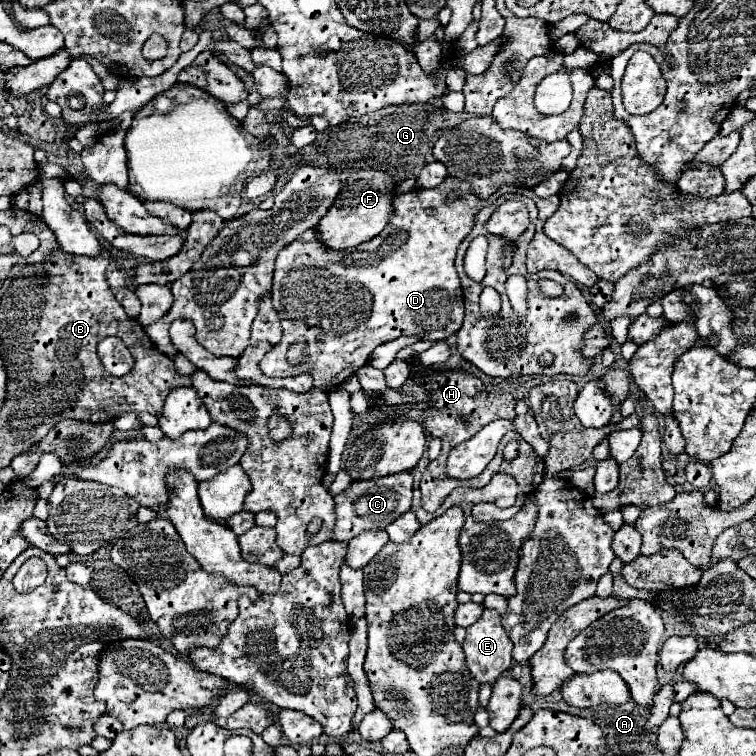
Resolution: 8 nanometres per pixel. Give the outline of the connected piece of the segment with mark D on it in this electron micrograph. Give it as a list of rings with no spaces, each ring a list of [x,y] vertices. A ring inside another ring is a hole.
[[[448,176],[448,178],[446,178],[440,186],[436,186],[436,188],[430,188],[430,190],[412,190],[412,192],[408,192],[408,194],[402,194],[402,196],[392,198],[392,210],[394,210],[394,214],[392,214],[390,222],[386,224],[386,228],[384,228],[376,238],[372,238],[372,240],[368,240],[368,242],[364,242],[364,244],[360,244],[360,246],[356,246],[356,248],[344,250],[344,252],[334,252],[334,250],[324,248],[324,246],[318,242],[316,230],[306,230],[306,232],[302,232],[292,244],[288,244],[288,246],[278,254],[278,258],[276,258],[276,266],[274,266],[274,288],[272,288],[272,290],[274,290],[274,296],[272,296],[274,308],[278,310],[278,316],[280,316],[280,320],[282,320],[284,334],[282,334],[282,340],[262,358],[260,370],[262,370],[266,376],[274,376],[274,378],[298,376],[298,374],[308,372],[308,374],[312,374],[312,378],[314,378],[314,388],[318,388],[318,390],[330,390],[332,386],[342,384],[342,382],[344,382],[348,376],[352,376],[360,366],[364,366],[364,364],[368,362],[372,350],[374,350],[376,346],[384,344],[384,342],[396,340],[396,338],[400,338],[400,336],[422,336],[422,338],[426,338],[426,340],[436,342],[436,340],[446,340],[450,334],[458,332],[460,326],[462,326],[462,320],[464,320],[464,298],[462,298],[460,278],[458,278],[456,268],[454,268],[456,250],[458,250],[458,246],[462,244],[462,240],[472,232],[476,214],[478,214],[484,206],[494,204],[494,200],[496,200],[498,196],[502,196],[502,194],[506,194],[506,192],[512,192],[512,190],[504,190],[504,186],[502,186],[492,198],[480,200],[480,198],[476,198],[472,192],[468,192],[468,186],[470,186],[468,182]],[[452,192],[458,192],[458,200],[448,202],[446,198],[448,198]],[[298,336],[308,336],[310,362],[308,362],[308,364],[302,364],[302,366],[298,366],[298,368],[294,368],[294,366],[290,366],[290,364],[286,362],[286,352],[288,352],[288,348],[292,346],[292,342],[294,342]]]

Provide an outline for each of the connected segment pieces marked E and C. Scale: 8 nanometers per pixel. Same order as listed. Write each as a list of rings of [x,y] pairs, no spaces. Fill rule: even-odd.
[[[486,608],[482,612],[480,620],[466,628],[466,640],[464,640],[462,648],[464,648],[464,654],[466,654],[468,668],[480,684],[494,684],[496,678],[512,666],[512,642],[510,642],[506,630],[502,628],[500,614],[496,610]]]
[[[400,472],[378,480],[354,480],[344,492],[332,496],[336,502],[336,516],[338,516],[332,540],[348,542],[364,530],[386,528],[392,520],[396,520],[400,514],[410,510],[412,484],[414,484],[414,478],[410,472]]]

